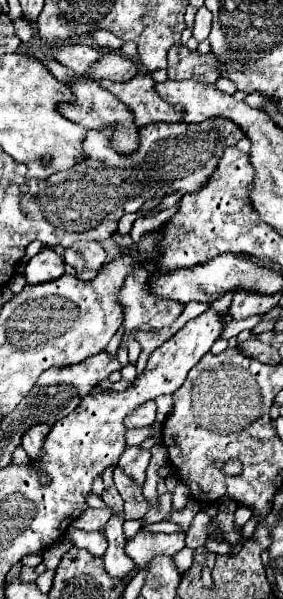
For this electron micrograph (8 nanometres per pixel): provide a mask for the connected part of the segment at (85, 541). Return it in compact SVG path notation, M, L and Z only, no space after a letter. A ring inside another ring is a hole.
M69 527L69 531L65 533L65 539L69 539L75 547L89 549L89 553L93 553L97 557L103 557L105 549L107 549L107 539L99 531L81 531L81 529Z

